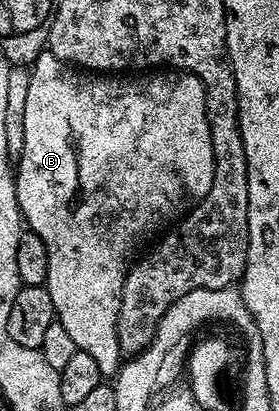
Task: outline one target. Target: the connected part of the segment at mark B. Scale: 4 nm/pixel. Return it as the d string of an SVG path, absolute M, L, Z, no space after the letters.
M43 52L29 67L29 71L30 95L28 101L24 103L24 152L20 159L22 170L20 166L20 173L16 178L22 216L25 225L36 236L40 236L40 240L44 240L48 248L48 276L45 288L52 296L56 321L64 324L64 329L68 332L68 336L72 336L78 350L88 352L88 356L92 356L92 360L100 364L100 372L103 376L114 376L117 375L118 367L124 361L124 355L118 343L118 313L122 289L126 274L130 271L132 259L139 253L138 246L145 247L155 235L189 214L195 204L204 200L204 196L208 196L208 188L212 188L214 183L212 132L206 111L204 84L196 75L189 72L154 72L149 76L138 77L107 76L102 72L79 72L77 69L67 68L56 55L49 52Z

